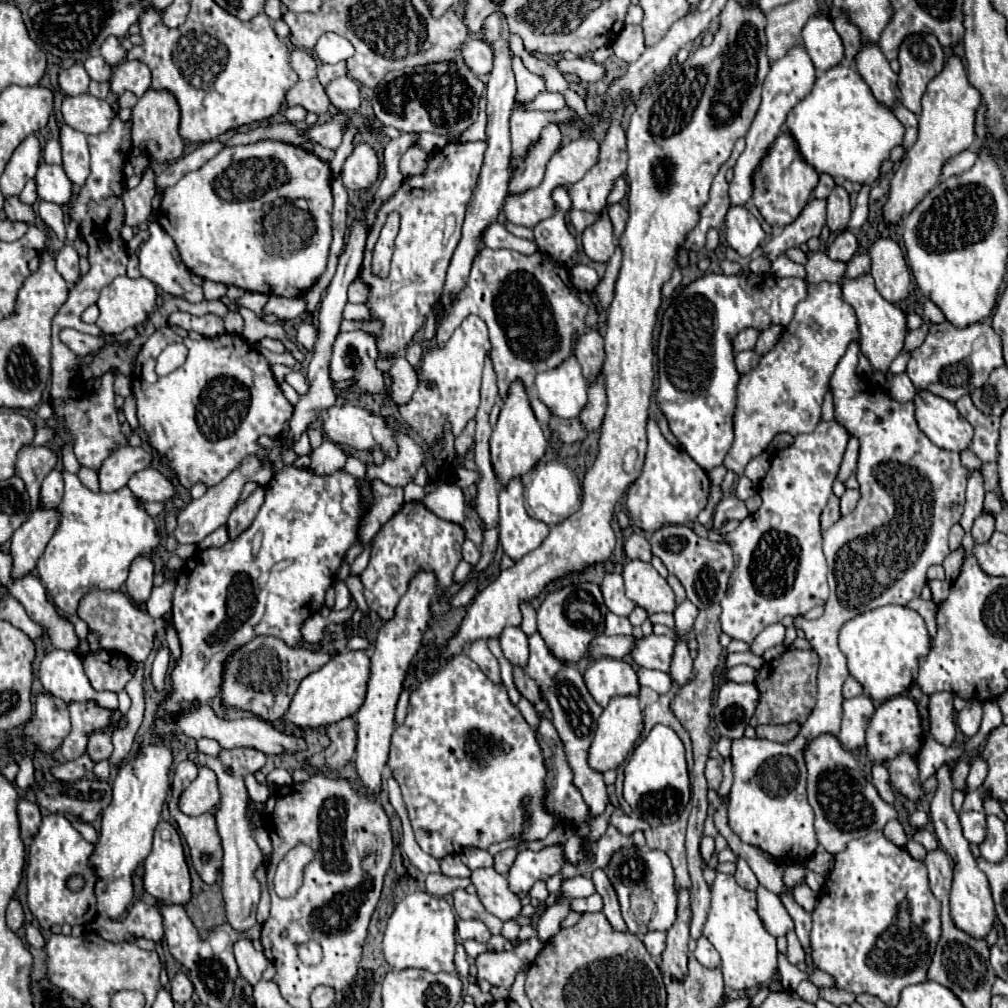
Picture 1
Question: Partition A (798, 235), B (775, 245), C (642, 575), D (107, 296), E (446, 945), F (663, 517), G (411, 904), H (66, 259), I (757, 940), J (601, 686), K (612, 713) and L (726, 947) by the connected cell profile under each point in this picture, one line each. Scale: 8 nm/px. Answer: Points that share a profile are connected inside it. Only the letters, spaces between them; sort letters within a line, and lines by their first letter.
A B
C
D
E G
F
H
I L
J
K

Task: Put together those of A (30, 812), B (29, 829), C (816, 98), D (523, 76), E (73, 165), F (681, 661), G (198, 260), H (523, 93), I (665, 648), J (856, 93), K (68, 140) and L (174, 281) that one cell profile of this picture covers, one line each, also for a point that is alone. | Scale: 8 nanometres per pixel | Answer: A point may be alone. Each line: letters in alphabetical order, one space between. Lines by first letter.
A B
C J
D H
E K
F
G
I
L

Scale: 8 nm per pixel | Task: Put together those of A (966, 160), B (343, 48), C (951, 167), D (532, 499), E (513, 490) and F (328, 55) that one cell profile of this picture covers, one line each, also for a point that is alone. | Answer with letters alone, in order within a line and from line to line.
A C
B F
D
E

